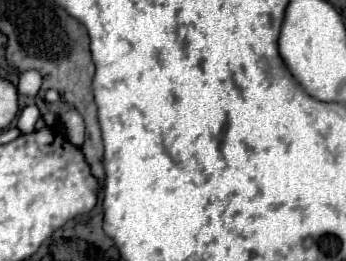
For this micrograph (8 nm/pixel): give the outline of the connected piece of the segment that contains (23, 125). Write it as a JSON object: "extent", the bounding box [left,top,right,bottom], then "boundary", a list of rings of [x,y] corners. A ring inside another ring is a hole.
{"extent":[16,105,40,133],"boundary":[[[26,105],[26,107],[22,109],[22,113],[20,113],[20,117],[18,117],[18,125],[16,125],[16,127],[18,127],[22,133],[30,133],[30,131],[36,127],[38,117],[40,117],[38,107],[36,107],[36,105]]]}

